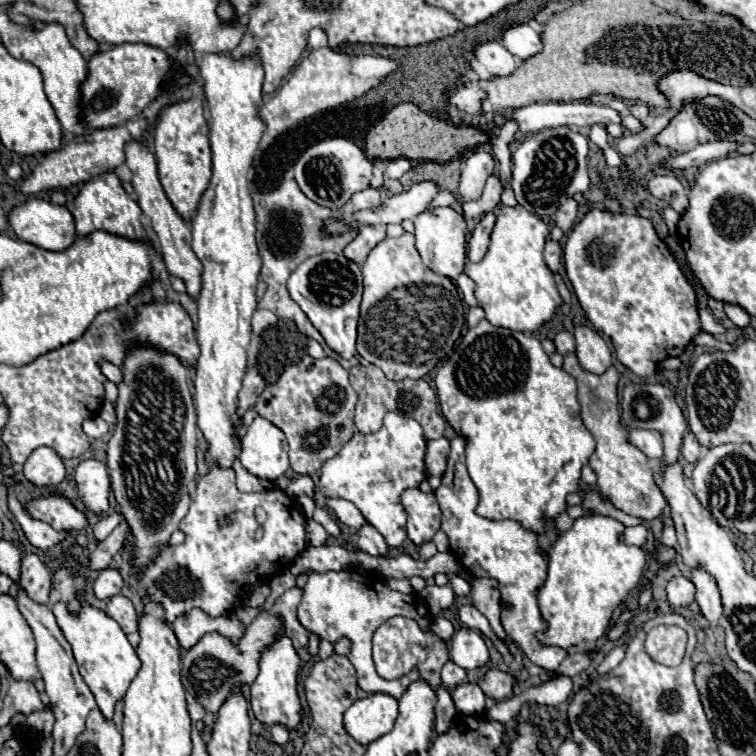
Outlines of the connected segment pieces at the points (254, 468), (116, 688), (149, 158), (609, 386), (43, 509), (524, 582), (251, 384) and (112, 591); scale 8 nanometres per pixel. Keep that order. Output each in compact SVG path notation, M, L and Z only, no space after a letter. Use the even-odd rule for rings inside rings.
M256 416L240 440L240 462L250 474L262 480L280 478L288 470L288 442L284 432Z
M56 602L52 606L52 612L54 612L58 626L62 628L66 640L70 642L70 646L74 650L74 658L78 662L78 668L80 668L84 682L92 690L102 714L110 720L114 714L116 702L124 698L130 682L138 674L140 660L138 660L136 650L126 640L126 634L120 630L118 622L90 604L86 604L78 616L68 614L64 602Z
M144 140L126 142L126 164L132 170L132 184L134 184L136 194L138 194L138 204L140 204L142 212L152 220L152 228L158 234L158 242L160 242L160 250L162 250L166 270L172 276L182 278L184 284L186 284L186 292L192 298L196 298L200 294L202 264L200 264L198 256L192 250L192 234L190 234L186 222L182 220L182 216L176 212L176 208L172 206L172 202L166 198L166 194L162 190L162 184L158 180L156 158L154 158L154 154L150 152L150 148L146 146Z
M566 354L564 356L564 366L568 374L574 376L578 384L578 402L580 402L580 418L588 432L596 440L596 452L590 456L588 466L594 470L598 482L600 494L610 500L618 510L652 520L662 514L666 506L666 498L662 496L660 488L654 482L654 470L648 466L648 458L632 444L628 444L628 430L624 428L620 420L620 410L618 410L618 372L616 368L610 368L604 376L594 376L586 370L580 368L576 354Z
M46 496L32 500L28 504L28 512L32 518L48 522L54 530L82 530L86 526L86 516L78 512L64 496Z
M456 434L452 436L450 444L452 450L448 454L448 466L442 476L440 488L434 492L442 510L442 530L450 540L450 552L462 560L468 558L466 568L476 578L492 578L498 582L498 590L502 594L502 626L506 630L506 638L514 642L534 664L556 672L558 664L566 658L566 650L556 646L546 648L536 640L536 632L546 626L534 594L536 588L540 588L546 580L546 560L538 548L536 534L524 530L518 522L492 522L474 512L478 504L478 492L464 464L466 440Z
M254 366L242 380L242 390L238 394L238 416L244 416L244 412L256 404L262 390L264 390L264 380L258 372L258 366Z
M104 568L98 574L96 582L94 582L94 594L100 600L112 598L112 596L116 596L120 592L122 584L124 582L122 582L122 576L120 576L120 570L116 570L116 568Z

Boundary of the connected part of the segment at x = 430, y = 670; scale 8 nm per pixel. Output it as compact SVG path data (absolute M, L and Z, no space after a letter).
M390 618L386 620L376 632L374 632L374 664L376 664L376 672L386 678L386 680L394 680L394 678L402 678L412 670L418 670L420 678L426 680L426 684L430 684L430 688L438 688L440 686L440 670L442 666L450 660L448 654L448 646L442 638L438 638L434 632L430 630L422 630L418 626L416 620L410 618Z

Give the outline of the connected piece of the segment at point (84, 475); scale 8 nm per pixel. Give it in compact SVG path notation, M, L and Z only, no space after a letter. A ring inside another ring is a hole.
M84 460L76 468L76 488L78 494L88 508L88 512L100 516L108 512L108 496L110 496L110 476L102 462Z

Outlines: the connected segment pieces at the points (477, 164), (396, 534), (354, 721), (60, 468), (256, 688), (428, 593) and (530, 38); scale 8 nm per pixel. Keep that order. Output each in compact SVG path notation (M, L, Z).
M472 150L466 154L466 162L460 178L460 196L464 202L478 200L484 192L486 178L494 172L494 158L486 150Z
M388 412L384 426L374 434L356 432L342 450L322 466L318 490L324 496L340 496L356 504L368 524L372 524L390 548L406 540L406 512L400 504L404 488L416 488L424 478L426 440L416 420Z
M370 694L356 700L344 712L346 732L362 746L382 738L392 730L398 716L398 700L388 694Z
M36 448L30 458L24 462L24 476L38 488L58 486L64 480L64 464L62 458L52 448Z
M278 638L260 658L260 674L250 686L250 708L256 716L266 726L282 724L288 730L294 730L300 720L302 720L302 704L298 698L298 668L300 668L300 658L290 644L288 638Z
M428 584L428 586L420 592L420 596L424 598L424 602L426 602L428 610L432 612L432 616L442 614L442 610L450 608L452 602L454 602L454 592L452 592L450 584L446 584L446 586L442 586L442 588L436 586L436 584Z
M534 18L529 20L528 24L512 24L502 32L500 42L510 54L514 54L520 60L526 60L542 50L542 34L539 36L536 31L544 32L544 26Z

